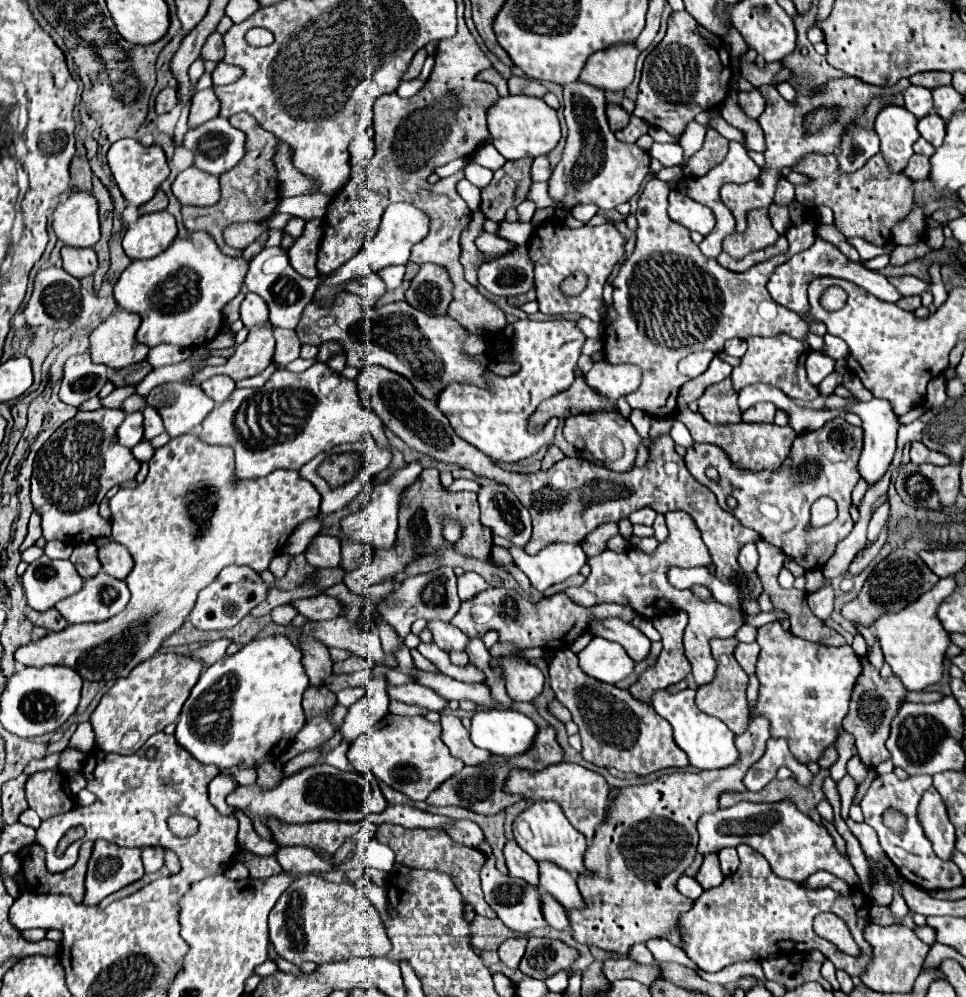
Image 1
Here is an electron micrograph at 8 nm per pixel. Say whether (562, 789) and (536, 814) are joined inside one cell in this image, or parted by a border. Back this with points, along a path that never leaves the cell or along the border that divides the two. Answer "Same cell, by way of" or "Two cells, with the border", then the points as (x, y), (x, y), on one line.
Two cells, with the border (533, 802), (556, 801), (562, 807), (570, 824), (590, 842)

